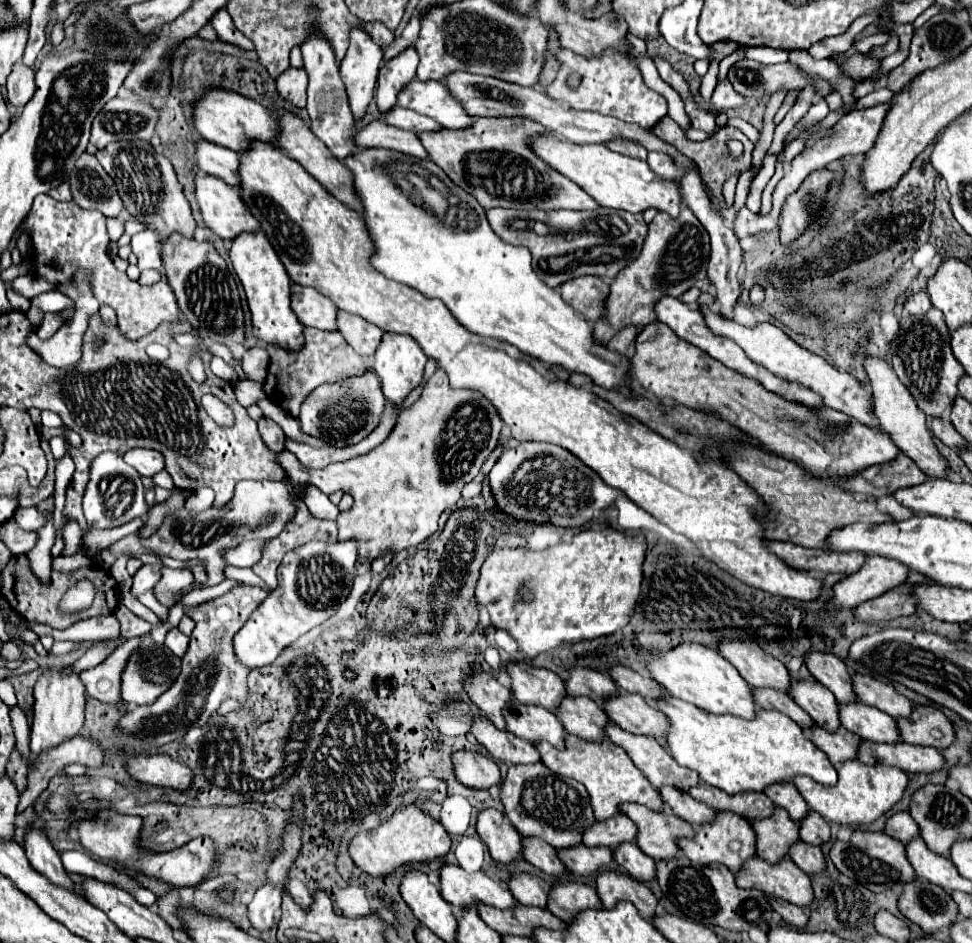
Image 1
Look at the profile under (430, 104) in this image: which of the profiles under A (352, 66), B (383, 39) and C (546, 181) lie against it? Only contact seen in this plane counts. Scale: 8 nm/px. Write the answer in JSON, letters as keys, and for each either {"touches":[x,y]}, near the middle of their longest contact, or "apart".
{"A":"apart","B":"apart","C":{"touches":[459,128]}}

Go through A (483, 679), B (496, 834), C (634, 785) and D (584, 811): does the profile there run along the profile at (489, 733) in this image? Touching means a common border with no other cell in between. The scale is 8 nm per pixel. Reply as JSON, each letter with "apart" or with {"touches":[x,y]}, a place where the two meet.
{"A":{"touches":[492,722]},"B":"apart","C":{"touches":[538,752]},"D":{"touches":[526,764]}}

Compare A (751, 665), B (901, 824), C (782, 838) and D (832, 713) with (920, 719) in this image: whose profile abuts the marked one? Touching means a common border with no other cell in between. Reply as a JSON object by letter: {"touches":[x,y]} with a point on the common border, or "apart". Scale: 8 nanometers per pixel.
{"A":"apart","B":"apart","C":"apart","D":"apart"}

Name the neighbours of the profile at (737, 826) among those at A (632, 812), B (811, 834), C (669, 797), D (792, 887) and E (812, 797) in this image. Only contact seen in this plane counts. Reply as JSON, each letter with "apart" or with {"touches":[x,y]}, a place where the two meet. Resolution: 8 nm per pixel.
{"A":{"touches":[686,838]},"B":"apart","C":{"touches":[709,822]},"D":{"touches":[745,862]},"E":"apart"}

